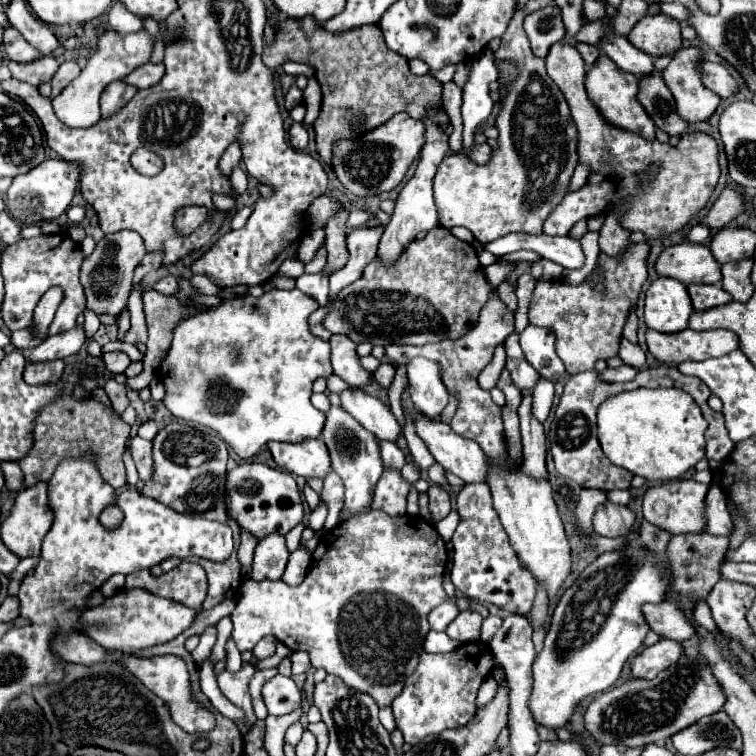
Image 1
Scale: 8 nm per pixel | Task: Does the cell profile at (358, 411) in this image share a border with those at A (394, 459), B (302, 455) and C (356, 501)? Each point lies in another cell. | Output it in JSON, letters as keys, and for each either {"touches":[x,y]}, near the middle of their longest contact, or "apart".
{"A":{"touches":[388,439]},"B":"apart","C":{"touches":[359,422]}}

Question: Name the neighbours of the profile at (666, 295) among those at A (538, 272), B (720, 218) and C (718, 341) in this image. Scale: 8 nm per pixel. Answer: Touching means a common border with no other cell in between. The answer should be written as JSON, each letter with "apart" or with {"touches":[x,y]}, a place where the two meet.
{"A":"apart","B":"apart","C":{"touches":[667,333]}}

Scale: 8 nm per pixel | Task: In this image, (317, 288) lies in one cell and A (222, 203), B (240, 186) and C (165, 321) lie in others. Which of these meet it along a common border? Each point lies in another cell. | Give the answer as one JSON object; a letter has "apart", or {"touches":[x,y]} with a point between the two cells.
{"A":"apart","B":"apart","C":"apart"}

